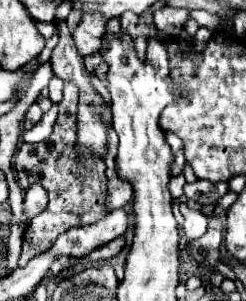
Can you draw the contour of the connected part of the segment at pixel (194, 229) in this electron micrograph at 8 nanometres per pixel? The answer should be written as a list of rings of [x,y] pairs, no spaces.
[[[181,201],[181,213],[185,217],[185,223],[183,223],[183,231],[185,231],[185,237],[189,241],[201,237],[205,231],[207,231],[207,217],[201,213],[201,211],[195,211],[195,209],[189,209],[185,201]]]

